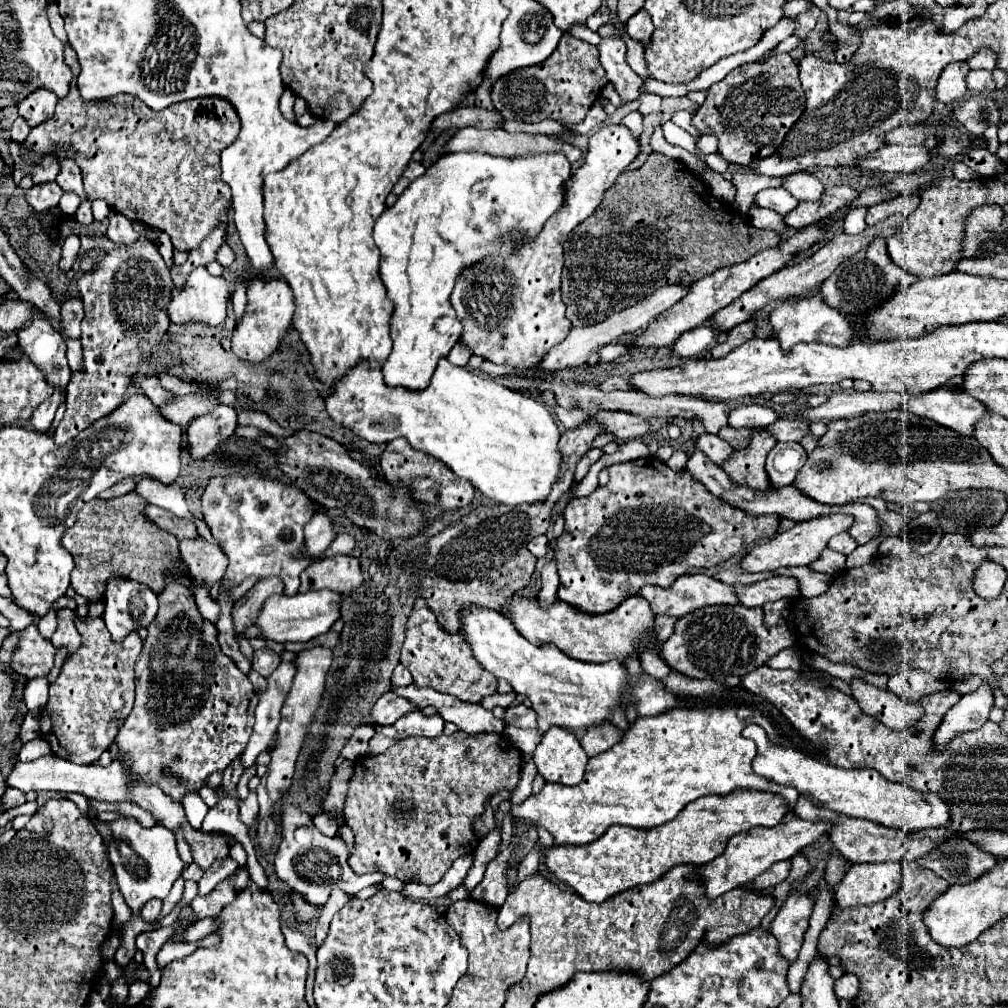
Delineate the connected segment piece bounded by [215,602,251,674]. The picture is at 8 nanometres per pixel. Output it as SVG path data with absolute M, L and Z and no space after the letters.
M221 602L221 616L219 616L219 622L215 624L217 630L219 630L219 644L221 644L223 654L227 654L229 658L233 658L233 660L237 662L237 668L247 674L247 672L251 670L251 662L239 652L237 638L233 636L231 608L233 608L233 606L227 606L227 602Z

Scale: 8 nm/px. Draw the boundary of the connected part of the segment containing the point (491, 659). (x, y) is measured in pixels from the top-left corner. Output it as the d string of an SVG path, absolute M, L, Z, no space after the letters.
M471 604L461 608L459 612L461 616L461 628L459 634L463 636L463 640L469 644L473 656L485 666L485 670L489 670L491 674L495 674L497 678L505 678L511 682L513 690L519 694L525 694L531 700L531 708L539 714L539 730L523 730L523 728L515 728L511 724L505 725L505 736L507 740L517 746L523 754L531 756L537 742L541 740L541 736L551 728L551 726L561 726L567 728L571 732L587 732L589 728L597 728L603 726L605 722L611 724L613 712L619 708L623 710L623 714L627 716L627 708L625 708L625 696L631 696L631 702L637 710L639 718L647 718L647 716L657 716L663 714L667 710L673 708L681 708L687 706L687 702L691 700L687 694L679 694L673 690L667 690L665 684L659 678L653 678L647 672L641 672L635 680L629 676L629 668L625 664L621 664L619 660L609 660L609 662L601 662L601 664L593 664L593 662L581 662L581 660L573 660L565 654L561 654L561 650L553 644L533 644L529 642L523 634L517 632L517 628L513 626L511 618L507 618L505 614L479 606L479 604Z

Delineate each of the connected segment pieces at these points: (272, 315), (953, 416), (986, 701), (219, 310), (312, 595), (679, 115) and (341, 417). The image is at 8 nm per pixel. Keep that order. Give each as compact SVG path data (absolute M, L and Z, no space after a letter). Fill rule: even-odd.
M255 276L247 288L245 316L235 326L233 332L233 342L231 342L233 354L251 364L259 364L267 360L279 348L281 338L287 334L287 328L293 322L293 312L295 312L295 298L291 286L285 280L263 282L261 278Z
M949 384L909 398L905 408L917 416L929 418L941 426L951 428L961 436L973 436L975 422L987 410L979 400L969 396L965 390Z
M983 682L983 686L973 692L965 694L943 718L937 734L935 734L935 744L939 748L945 748L949 740L961 732L981 728L983 722L989 720L989 712L993 706L993 682Z
M205 268L193 270L183 288L175 288L173 302L169 302L169 318L173 324L201 322L207 326L219 326L227 318L227 308L231 302L231 284L221 276L211 276Z
M329 590L283 596L273 594L263 604L255 624L261 628L261 636L275 642L307 642L319 634L325 634L333 622L339 618L339 596Z
M679 110L679 112L675 112L675 114L673 114L673 118L671 118L671 120L673 120L677 126L685 128L693 138L699 138L697 130L693 130L693 126L691 126L691 116L693 116L693 110Z
M441 358L437 370L425 390L405 390L401 386L385 386L381 368L373 368L371 362L361 360L349 368L343 378L333 382L329 396L325 398L329 416L369 442L389 442L395 438L407 438L409 444L443 464L447 464L459 478L469 480L483 496L497 504L519 506L539 504L551 494L551 486L561 474L561 452L559 452L559 430L543 402L531 396L511 390L499 382L477 376L467 368L453 366L447 358Z

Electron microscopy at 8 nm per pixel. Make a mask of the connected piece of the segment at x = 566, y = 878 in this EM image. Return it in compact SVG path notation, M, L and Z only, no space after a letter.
M735 790L733 794L727 796L703 796L689 806L669 824L659 826L659 828L627 828L627 826L611 826L597 842L591 842L589 846L577 846L577 848L567 848L567 846L553 846L545 854L545 864L549 870L563 882L567 882L581 898L587 902L603 902L617 892L629 890L633 886L649 884L663 876L667 870L671 870L677 864L709 864L715 860L719 854L723 854L727 842L741 832L747 832L755 826L775 826L781 822L781 818L787 814L785 802L781 796L771 794L771 792L757 792L757 790Z

